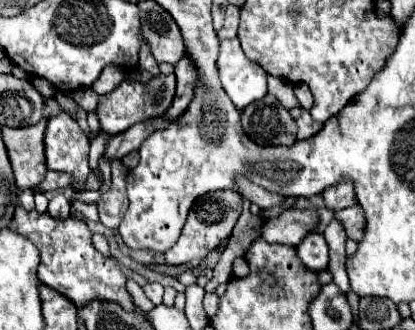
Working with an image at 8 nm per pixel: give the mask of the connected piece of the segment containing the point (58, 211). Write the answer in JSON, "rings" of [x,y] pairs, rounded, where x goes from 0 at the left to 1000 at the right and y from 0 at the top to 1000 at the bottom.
{"rings":[[[137,588],[133,600],[118,606],[113,642],[118,642],[128,661],[137,661],[137,667],[157,667],[157,661],[166,661],[166,630],[171,630],[171,612],[161,606],[161,594]]]}

